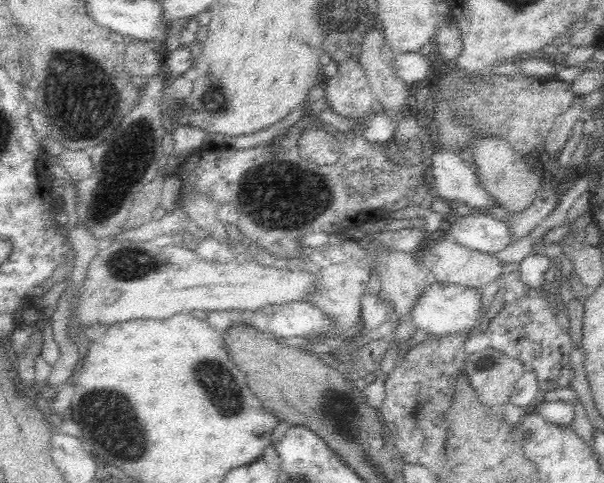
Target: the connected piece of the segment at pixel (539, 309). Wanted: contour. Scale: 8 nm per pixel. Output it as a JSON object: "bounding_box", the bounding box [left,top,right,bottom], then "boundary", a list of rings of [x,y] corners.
{"bounding_box":[487,288,574,392],"boundary":[[[530,288],[519,300],[503,308],[487,329],[492,348],[497,348],[507,357],[518,359],[525,366],[532,366],[538,377],[540,391],[549,392],[566,388],[574,379],[570,355],[574,345],[570,334],[556,320],[556,311],[549,294]]]}

